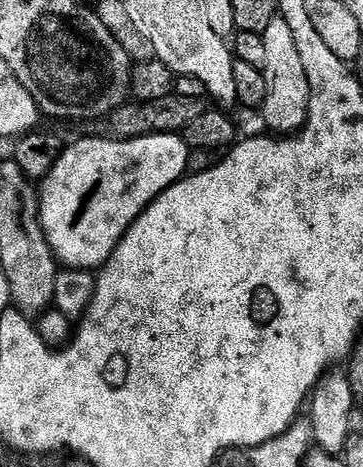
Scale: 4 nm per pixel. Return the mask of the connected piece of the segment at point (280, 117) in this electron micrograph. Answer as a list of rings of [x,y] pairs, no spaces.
[[[277,16],[271,20],[265,34],[261,35],[263,49],[267,52],[267,64],[265,65],[265,79],[267,80],[267,100],[261,105],[260,117],[265,117],[265,122],[270,126],[272,133],[277,136],[292,136],[304,127],[309,115],[309,81],[307,72],[303,68],[303,60],[299,57],[299,47],[295,45],[295,35],[291,32],[290,25],[284,18]]]

